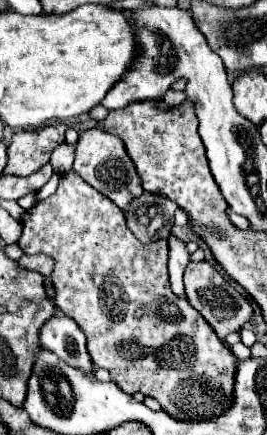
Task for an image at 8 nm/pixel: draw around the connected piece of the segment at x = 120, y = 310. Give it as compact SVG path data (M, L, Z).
M69 170L67 174L59 176L59 186L57 186L55 194L51 194L45 202L33 206L31 210L27 210L23 214L23 234L17 244L21 246L21 250L25 254L41 254L43 252L53 258L55 264L53 264L51 280L53 280L53 288L55 288L55 300L53 300L55 306L77 322L77 326L87 336L87 352L89 352L93 364L109 370L111 378L117 382L117 386L123 392L127 392L127 394L141 392L145 396L159 400L163 410L167 414L173 414L173 418L213 418L213 414L221 414L221 410L225 410L225 406L229 404L229 394L233 392L233 374L237 370L237 360L235 360L233 352L213 334L213 330L209 330L209 324L205 322L205 318L201 318L201 314L197 314L197 310L193 306L189 306L189 302L185 298L181 300L171 292L169 274L167 274L167 252L169 252L167 240L153 242L153 244L137 242L137 238L133 238L133 234L129 234L129 228L125 226L123 210L113 206L113 202L109 202L109 198L105 198L103 194L93 190L89 184L85 184L81 178L77 178L77 174L73 170Z

